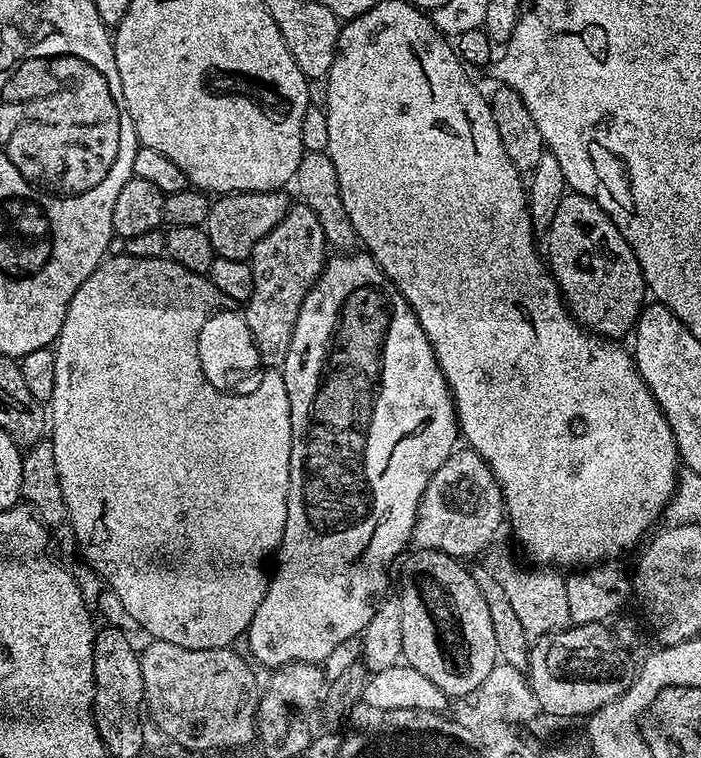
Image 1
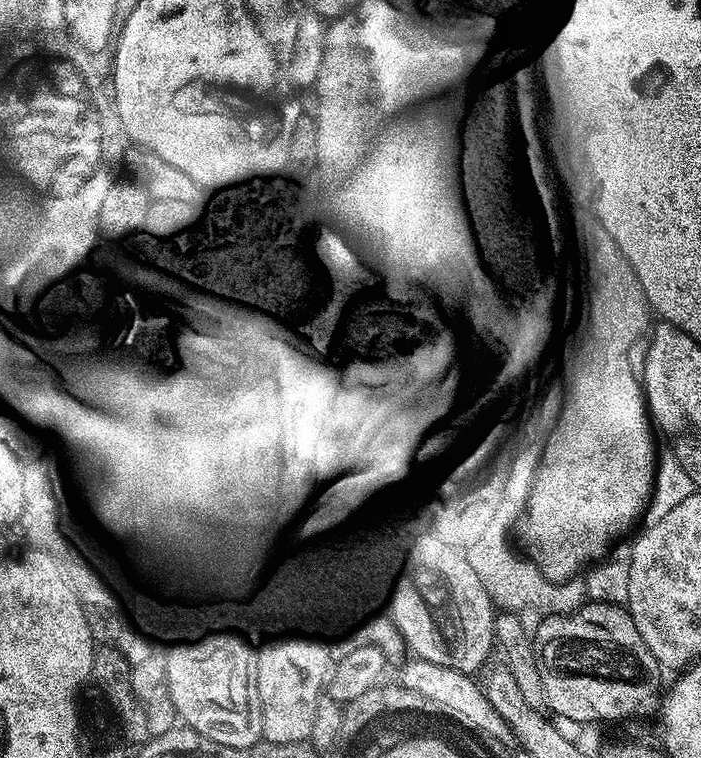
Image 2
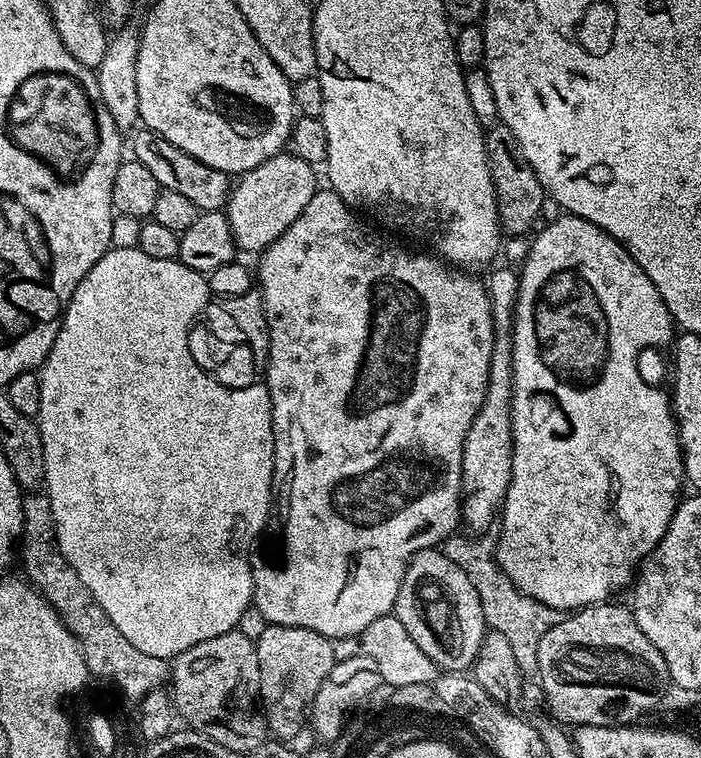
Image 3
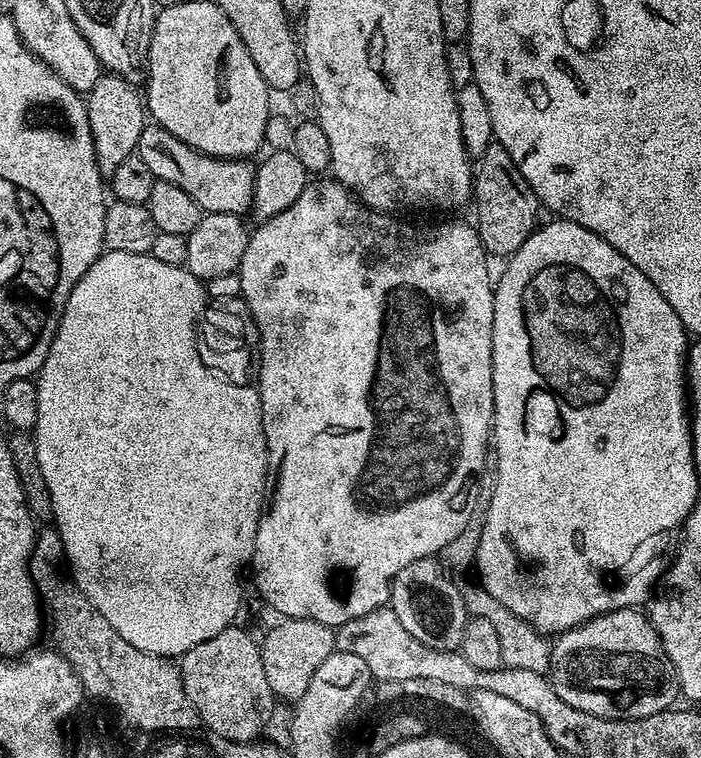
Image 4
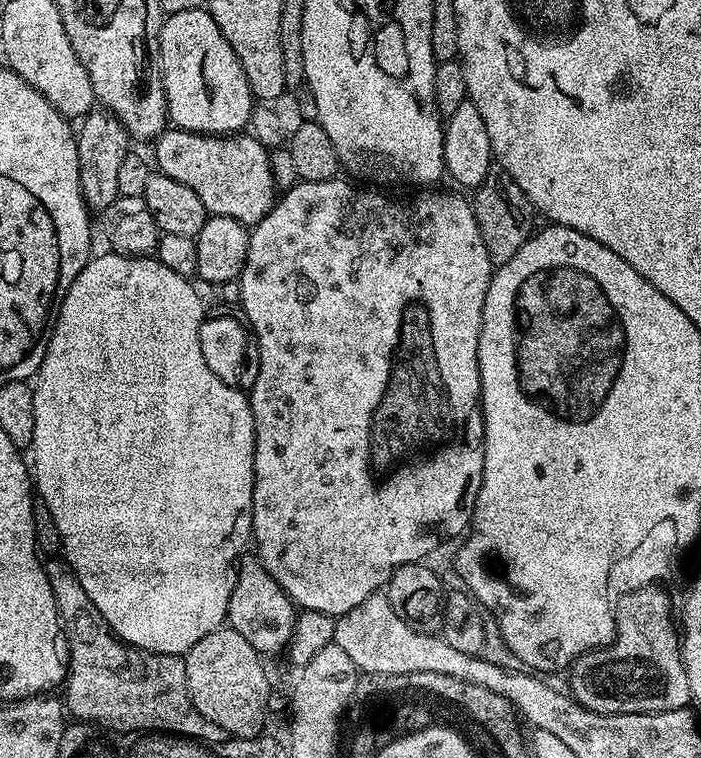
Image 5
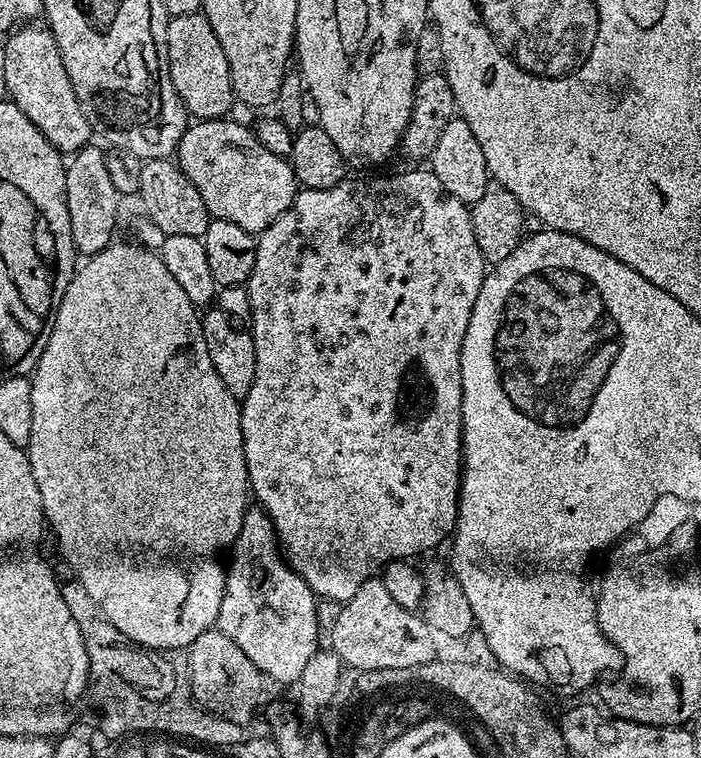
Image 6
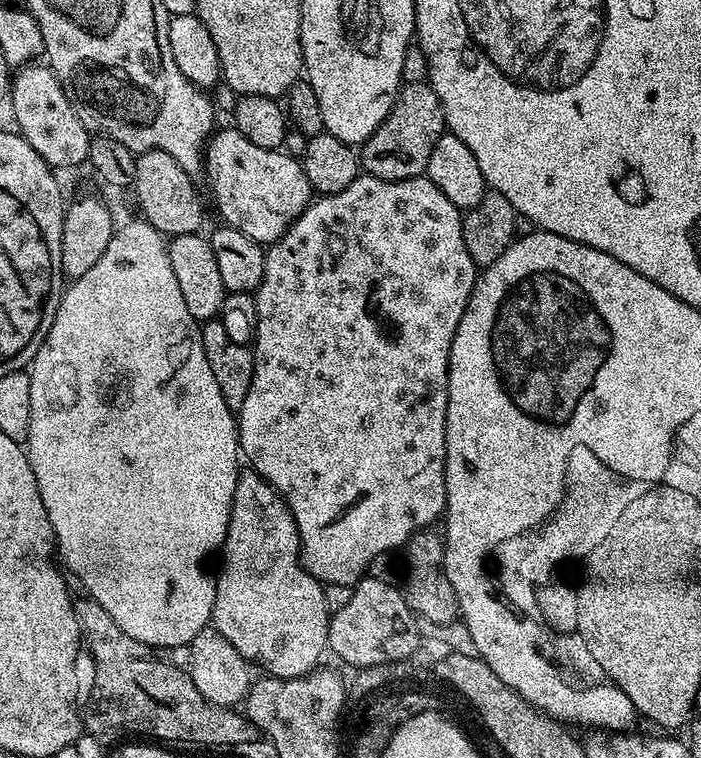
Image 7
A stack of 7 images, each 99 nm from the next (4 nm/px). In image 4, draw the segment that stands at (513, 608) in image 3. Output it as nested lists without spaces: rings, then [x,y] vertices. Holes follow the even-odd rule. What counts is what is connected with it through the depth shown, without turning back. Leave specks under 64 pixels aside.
[[[473,515],[466,530],[461,530],[451,542],[446,542],[446,546],[442,546],[442,550],[438,553],[438,559],[444,565],[445,572],[449,573],[452,579],[460,585],[460,593],[468,607],[469,617],[487,618],[493,624],[494,631],[498,634],[498,643],[502,645],[503,667],[547,673],[552,657],[552,644],[549,637],[545,633],[539,632],[538,629],[531,628],[525,620],[518,618],[518,614],[506,610],[506,606],[502,606],[502,602],[498,602],[498,598],[494,598],[494,594],[487,592],[479,582],[466,584],[468,572],[470,576],[476,562],[476,551],[482,534],[482,525],[484,525],[483,515]]]

